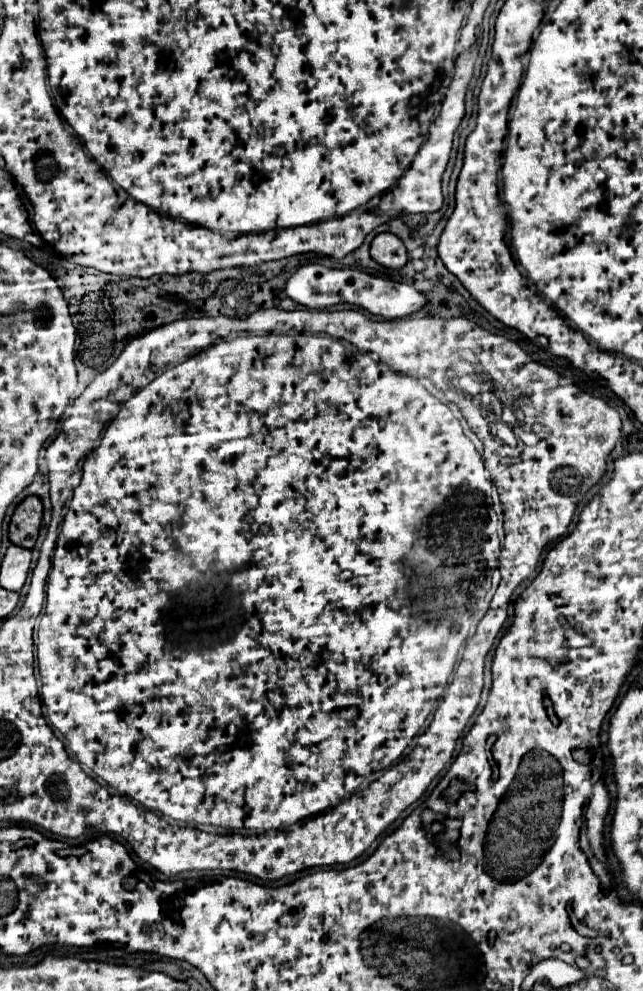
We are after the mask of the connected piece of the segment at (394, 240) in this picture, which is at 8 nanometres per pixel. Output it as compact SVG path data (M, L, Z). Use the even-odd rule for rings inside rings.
M390 232L378 234L372 240L370 246L370 256L384 268L392 268L392 270L400 270L406 262L408 262L408 254L406 248L402 244L402 240Z

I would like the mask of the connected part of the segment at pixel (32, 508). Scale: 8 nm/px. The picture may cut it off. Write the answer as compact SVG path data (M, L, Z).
M28 496L24 498L10 522L10 540L16 546L22 548L34 548L36 538L38 538L38 530L40 530L40 522L42 522L42 502L38 496Z

